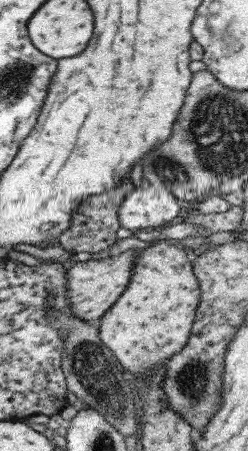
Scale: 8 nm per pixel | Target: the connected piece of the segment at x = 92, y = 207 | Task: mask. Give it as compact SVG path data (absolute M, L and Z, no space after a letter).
M124 176L120 180L120 186L106 193L98 194L98 196L90 196L80 202L80 206L76 208L76 212L70 216L68 228L62 232L59 244L62 249L71 253L89 252L95 253L109 248L121 233L118 222L118 207L126 194L135 189L130 178Z

